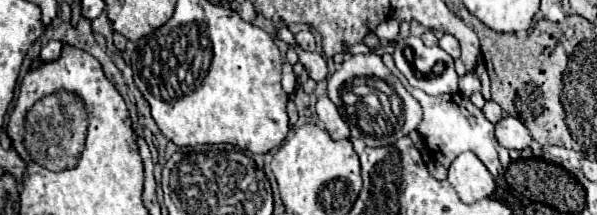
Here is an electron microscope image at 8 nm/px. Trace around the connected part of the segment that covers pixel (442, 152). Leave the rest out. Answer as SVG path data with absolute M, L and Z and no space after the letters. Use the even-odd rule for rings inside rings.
M384 52L384 54L382 54L382 61L385 66L400 79L406 90L420 102L420 106L424 108L424 118L422 118L422 122L420 122L420 126L418 126L418 132L422 134L422 138L426 140L428 148L432 150L434 158L436 158L440 164L444 164L444 166L448 168L450 162L452 162L458 154L470 150L470 152L474 152L474 154L484 162L484 166L488 168L488 172L490 172L492 176L498 176L500 161L498 154L496 154L496 148L494 148L494 124L486 120L486 116L482 114L482 110L476 108L476 106L470 102L470 98L464 98L464 96L460 96L460 94L456 94L456 96L450 96L450 94L444 94L444 96L430 96L430 94L426 94L426 92L422 92L422 90L414 88L408 83L404 75L395 66L391 54Z

